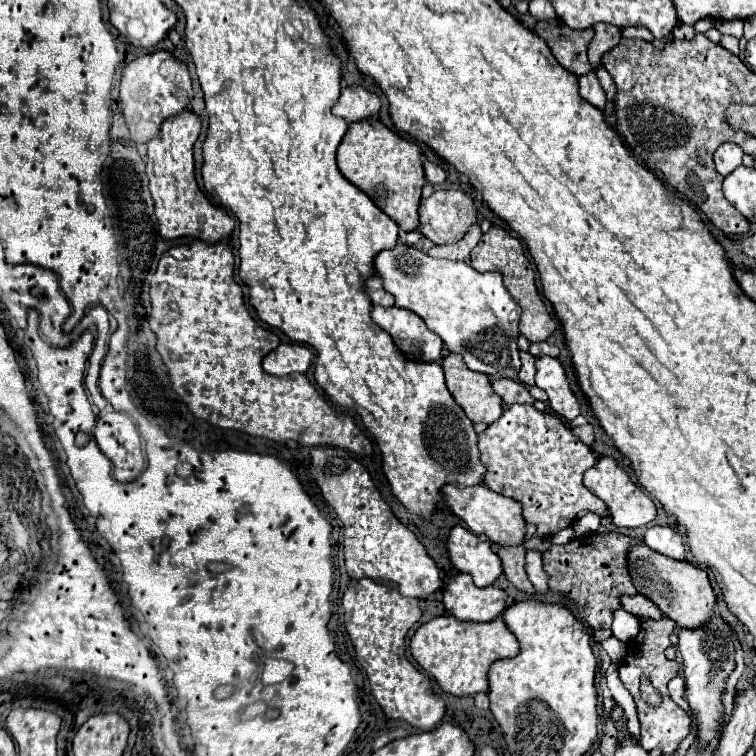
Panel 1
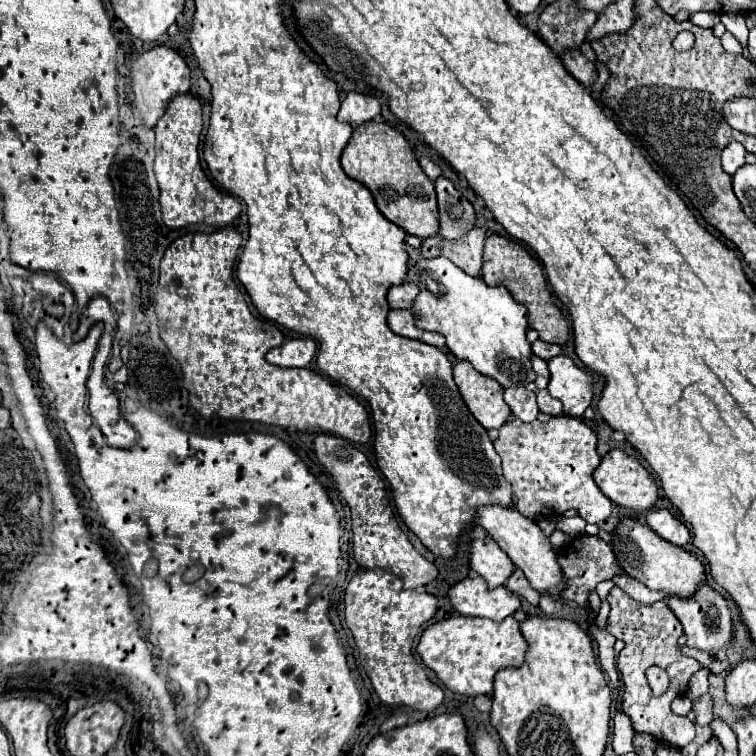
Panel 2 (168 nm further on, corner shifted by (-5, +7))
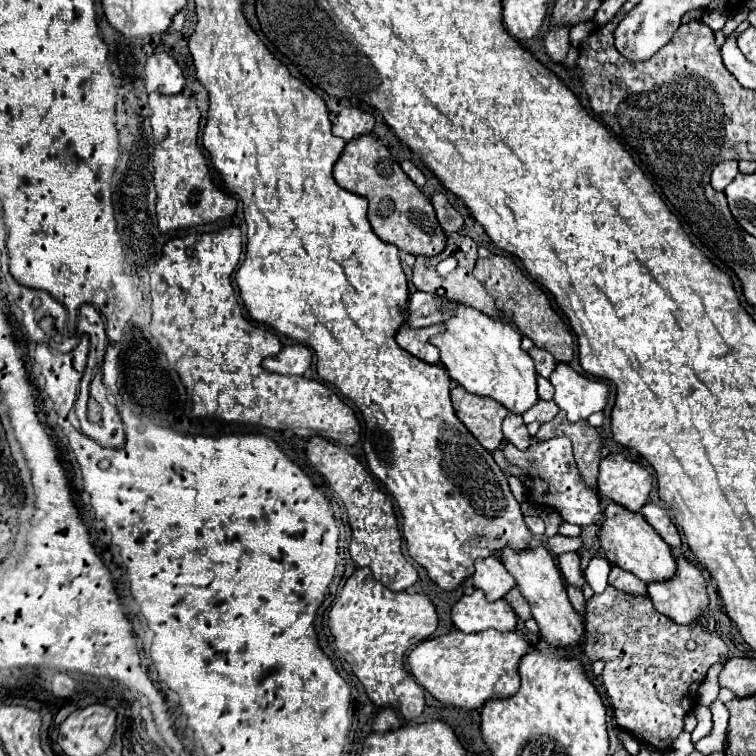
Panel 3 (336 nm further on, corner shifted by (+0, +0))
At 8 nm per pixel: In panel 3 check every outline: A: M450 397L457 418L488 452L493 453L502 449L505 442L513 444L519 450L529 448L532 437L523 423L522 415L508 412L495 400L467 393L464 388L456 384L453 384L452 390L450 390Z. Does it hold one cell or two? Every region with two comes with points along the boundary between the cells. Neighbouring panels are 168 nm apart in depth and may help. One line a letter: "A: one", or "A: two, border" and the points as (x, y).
A: two, border (509, 412), (504, 417), (501, 425), (505, 441)

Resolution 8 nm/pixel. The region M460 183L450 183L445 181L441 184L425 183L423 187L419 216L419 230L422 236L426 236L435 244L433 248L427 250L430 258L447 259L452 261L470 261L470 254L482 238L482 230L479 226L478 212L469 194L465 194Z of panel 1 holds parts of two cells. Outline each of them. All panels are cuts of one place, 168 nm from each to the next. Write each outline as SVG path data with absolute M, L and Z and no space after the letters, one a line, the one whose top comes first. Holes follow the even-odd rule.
M445 181L441 184L425 183L423 187L419 216L419 230L422 236L426 236L435 245L451 245L459 243L469 232L475 223L478 223L480 216L479 208L475 209L475 204L469 194L465 194L460 183L450 183Z
M479 223L470 228L466 236L459 240L459 243L451 245L435 245L427 250L430 258L447 259L452 261L470 261L470 254L482 238L482 230Z

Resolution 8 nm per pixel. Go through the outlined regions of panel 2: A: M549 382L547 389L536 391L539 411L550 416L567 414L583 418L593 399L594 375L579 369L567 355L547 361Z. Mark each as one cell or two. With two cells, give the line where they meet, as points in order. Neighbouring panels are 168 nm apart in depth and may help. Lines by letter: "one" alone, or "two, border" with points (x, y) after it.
A: two, border (547, 387), (547, 390), (561, 403), (563, 413)

